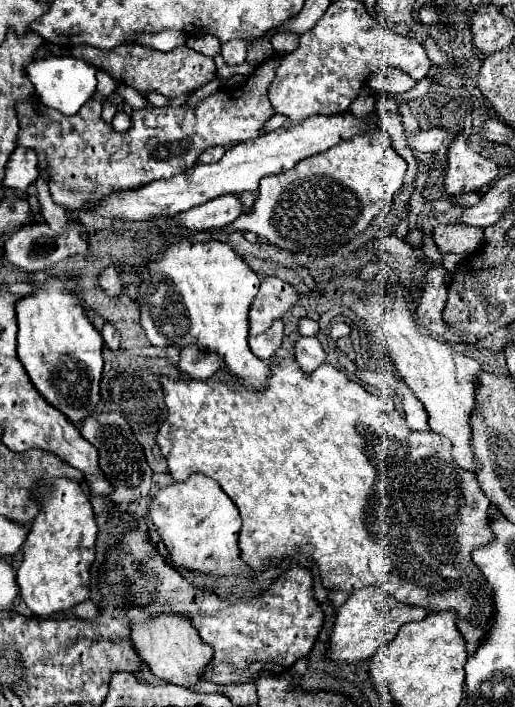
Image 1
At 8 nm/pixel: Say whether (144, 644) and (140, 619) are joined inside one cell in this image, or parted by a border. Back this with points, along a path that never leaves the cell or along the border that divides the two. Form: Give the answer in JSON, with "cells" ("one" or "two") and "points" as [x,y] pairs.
{"cells":"one","points":[[144,632]]}

